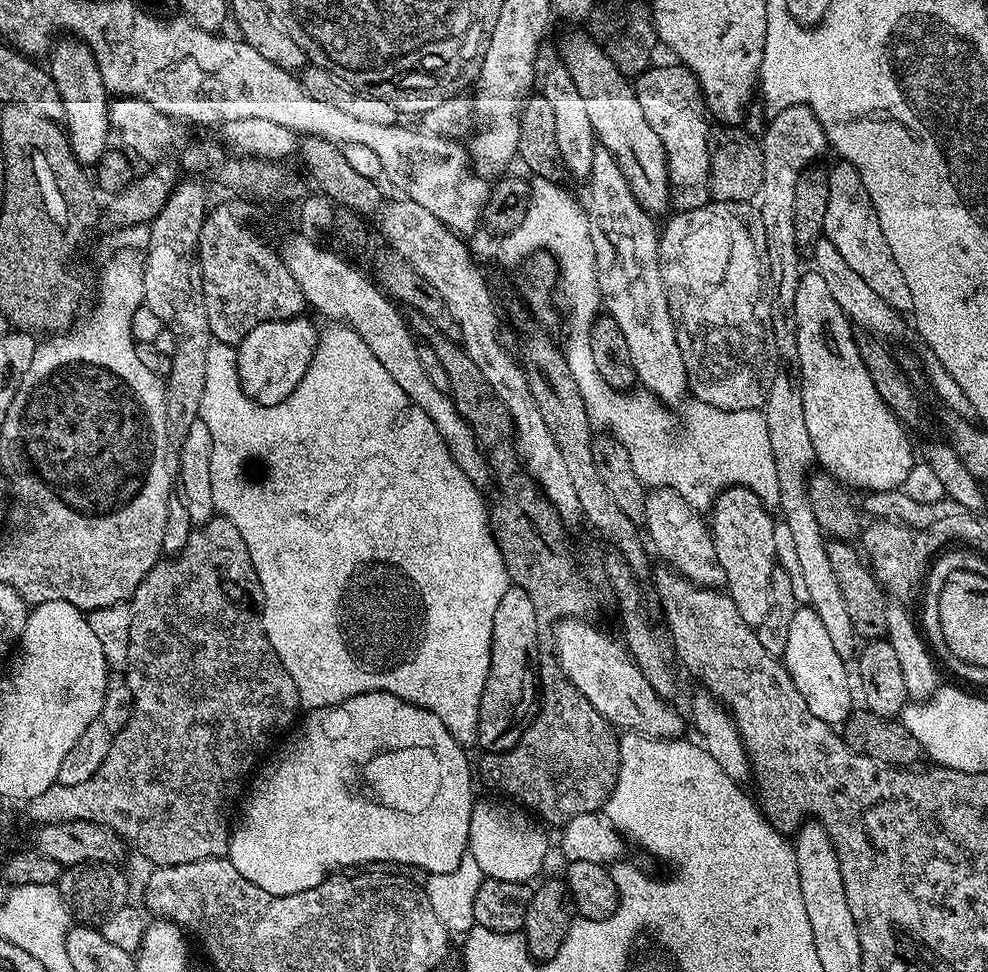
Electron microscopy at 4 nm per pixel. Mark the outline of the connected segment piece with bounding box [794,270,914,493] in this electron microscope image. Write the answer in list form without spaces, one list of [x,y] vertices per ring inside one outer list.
[[[815,270],[805,271],[800,277],[798,294],[794,294],[794,318],[798,334],[802,410],[806,414],[806,431],[810,433],[810,442],[814,446],[816,464],[852,490],[862,488],[867,493],[903,489],[906,474],[910,474],[914,463],[912,444],[907,436],[909,433],[900,419],[886,406],[886,402],[882,402],[882,394],[878,394],[866,365],[858,355],[852,321],[848,319],[842,306],[834,302],[822,274]]]

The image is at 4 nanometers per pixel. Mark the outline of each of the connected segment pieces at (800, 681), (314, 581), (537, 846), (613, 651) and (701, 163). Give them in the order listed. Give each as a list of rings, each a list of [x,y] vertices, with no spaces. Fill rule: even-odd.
[[[810,606],[796,609],[794,622],[790,622],[790,638],[786,638],[782,663],[788,669],[790,678],[794,678],[794,686],[798,686],[798,694],[802,694],[814,718],[822,718],[822,722],[833,726],[843,725],[848,715],[854,711],[854,684],[853,681],[852,684],[848,681],[849,665],[840,657],[838,650],[834,650],[826,634],[826,626],[820,624],[818,614]]]
[[[332,322],[328,326],[329,328],[325,332],[323,329],[319,333],[314,358],[310,362],[310,366],[306,370],[302,382],[298,382],[294,394],[290,394],[290,398],[286,398],[274,406],[256,404],[242,390],[240,379],[236,373],[236,358],[235,355],[230,354],[229,345],[214,342],[206,350],[206,390],[202,390],[200,419],[204,421],[206,430],[210,430],[212,438],[210,483],[214,489],[214,506],[219,515],[224,516],[230,522],[234,522],[234,526],[238,526],[238,534],[242,534],[242,538],[246,542],[246,550],[250,550],[250,558],[254,562],[256,573],[260,579],[260,585],[264,591],[262,615],[264,617],[266,638],[270,638],[270,646],[274,646],[274,654],[278,654],[282,666],[286,666],[290,678],[294,678],[294,686],[298,686],[298,698],[305,709],[329,708],[346,698],[357,696],[358,694],[366,694],[367,692],[389,692],[406,702],[410,702],[414,706],[430,710],[430,714],[434,714],[441,720],[442,726],[446,726],[446,730],[450,730],[450,734],[458,743],[465,746],[471,745],[476,738],[478,706],[482,702],[482,686],[486,686],[486,678],[490,670],[490,646],[492,645],[492,631],[494,630],[494,610],[498,610],[498,601],[502,598],[502,594],[506,594],[506,590],[510,586],[508,575],[505,572],[496,572],[496,558],[488,552],[488,544],[484,542],[486,540],[484,532],[478,532],[474,528],[474,510],[478,506],[486,504],[485,497],[480,495],[481,489],[477,485],[472,484],[470,478],[466,478],[466,474],[462,474],[458,462],[454,462],[454,458],[450,454],[450,450],[446,446],[442,434],[438,434],[438,430],[431,418],[405,394],[402,386],[398,386],[398,382],[394,382],[394,378],[390,378],[390,373],[386,370],[386,366],[382,366],[382,362],[378,362],[378,358],[374,356],[374,350],[370,350],[370,346],[366,346],[366,342],[362,342],[359,334],[354,329],[348,327],[347,324]]]
[[[500,798],[492,799],[496,800],[477,799],[473,803],[468,852],[478,862],[484,878],[519,884],[531,881],[531,876],[539,874],[548,856],[548,836],[543,832],[545,829],[521,805]]]
[[[566,616],[556,623],[554,629],[554,651],[556,660],[560,663],[560,669],[564,680],[573,684],[576,691],[581,692],[588,699],[588,704],[602,714],[613,726],[620,730],[629,732],[640,732],[644,736],[659,736],[661,738],[676,738],[681,735],[684,728],[684,720],[671,707],[669,701],[663,700],[646,682],[646,674],[632,661],[627,648],[619,639],[611,640],[604,632],[599,632],[592,624],[585,619],[574,616]]]
[[[679,62],[647,68],[635,77],[634,87],[646,122],[662,142],[668,163],[668,185],[672,191],[671,207],[676,212],[697,210],[712,200],[710,190],[710,113],[696,75]]]

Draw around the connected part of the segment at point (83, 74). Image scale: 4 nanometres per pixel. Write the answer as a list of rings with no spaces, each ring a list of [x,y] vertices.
[[[64,38],[53,43],[47,60],[46,71],[54,78],[54,86],[58,86],[58,94],[64,103],[64,120],[72,153],[78,163],[96,166],[110,148],[108,144],[110,93],[104,89],[98,62],[90,46],[83,40],[75,38]]]

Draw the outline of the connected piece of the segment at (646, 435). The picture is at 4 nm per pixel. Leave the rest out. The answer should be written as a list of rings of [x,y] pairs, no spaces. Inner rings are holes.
[[[591,353],[582,354],[580,360],[567,360],[567,366],[574,382],[577,383],[578,390],[581,391],[593,427],[607,430],[618,438],[618,442],[622,442],[622,446],[626,446],[630,462],[634,462],[634,474],[638,474],[638,478],[649,489],[672,488],[678,494],[682,494],[682,498],[686,498],[686,502],[690,502],[690,506],[701,514],[711,509],[716,497],[725,488],[733,486],[749,488],[751,492],[758,494],[760,501],[769,510],[779,509],[778,466],[774,462],[774,450],[770,450],[770,430],[766,430],[766,418],[761,409],[727,412],[693,399],[688,402],[690,404],[683,405],[684,413],[675,424],[664,413],[667,412],[665,405],[651,392],[640,388],[621,390],[610,386],[600,374]]]

